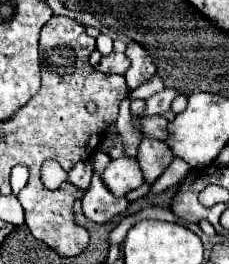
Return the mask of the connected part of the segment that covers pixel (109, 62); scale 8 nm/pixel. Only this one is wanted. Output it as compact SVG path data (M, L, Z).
M110 52L108 56L102 56L94 70L104 74L124 74L128 70L128 58L122 52Z

